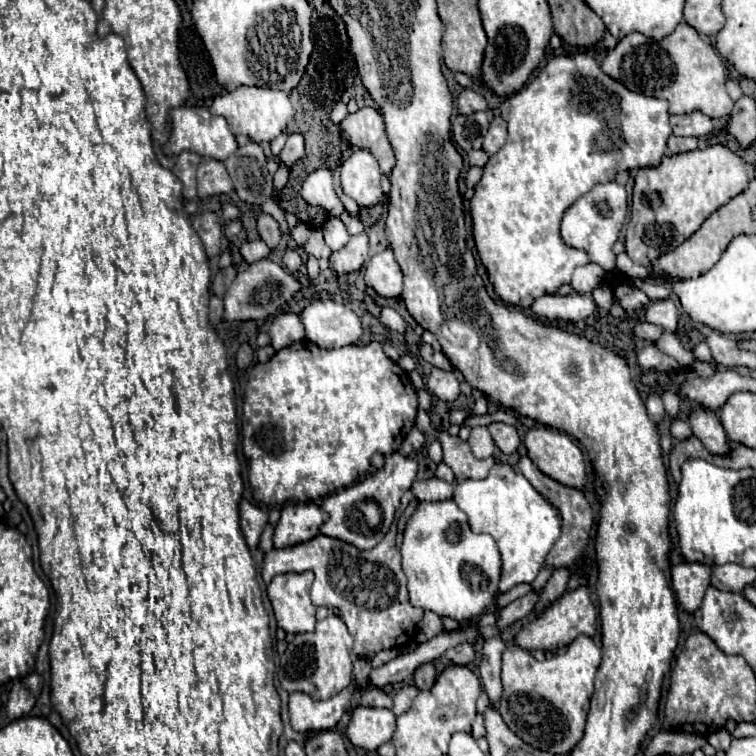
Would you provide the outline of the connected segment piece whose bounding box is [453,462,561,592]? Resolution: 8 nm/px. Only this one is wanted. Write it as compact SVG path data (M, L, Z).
M507 462L495 464L483 480L467 478L457 482L453 500L467 514L473 532L485 532L495 538L503 560L499 590L507 592L521 582L533 582L545 564L545 556L561 536L561 516L557 508Z

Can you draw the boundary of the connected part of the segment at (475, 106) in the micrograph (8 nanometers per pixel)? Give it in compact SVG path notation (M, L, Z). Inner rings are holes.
M465 88L459 96L457 96L457 108L461 114L473 114L477 110L487 110L487 100L485 96Z

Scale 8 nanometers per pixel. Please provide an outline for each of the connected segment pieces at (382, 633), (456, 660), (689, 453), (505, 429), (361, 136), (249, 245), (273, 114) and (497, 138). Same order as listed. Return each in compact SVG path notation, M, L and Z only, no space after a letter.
M397 520L373 550L359 550L341 542L337 538L329 538L325 534L315 536L309 542L295 544L289 548L273 548L265 554L263 562L263 580L269 584L273 576L285 572L315 572L315 584L311 586L311 600L315 606L339 608L339 616L345 620L349 630L355 636L353 652L357 656L373 658L377 652L387 648L401 648L411 642L417 630L417 624L423 618L423 610L411 606L407 596L407 578L401 570L401 554L395 544L397 536Z
M457 644L445 652L453 664L469 664L475 658L475 644Z
M691 436L689 440L677 442L669 454L669 470L671 470L671 476L675 482L679 482L681 464L689 458L703 458L703 460L715 462L715 456L711 452L707 452L707 448L695 436Z
M491 422L487 428L489 428L495 444L499 446L499 450L501 450L503 454L513 454L513 452L517 452L521 440L519 440L519 434L517 434L517 430L515 430L513 426L503 424L503 422Z
M369 106L359 108L357 112L351 112L341 124L339 124L343 140L347 140L351 146L369 150L383 172L391 172L395 166L395 156L391 150L391 144L385 136L385 124L383 116Z
M253 240L253 242L245 242L241 248L241 256L243 256L243 260L245 262L249 262L249 264L253 264L253 262L257 262L257 260L263 260L263 258L267 258L269 256L269 246L263 242L263 240Z
M241 86L233 92L217 96L211 104L211 112L225 116L233 134L245 134L257 144L271 142L275 136L279 136L285 130L287 122L293 118L293 106L289 102L287 92L257 88L257 86Z
M495 116L491 120L491 126L489 126L489 132L485 136L485 142L483 142L483 150L487 154L495 154L507 140L507 124L501 116Z

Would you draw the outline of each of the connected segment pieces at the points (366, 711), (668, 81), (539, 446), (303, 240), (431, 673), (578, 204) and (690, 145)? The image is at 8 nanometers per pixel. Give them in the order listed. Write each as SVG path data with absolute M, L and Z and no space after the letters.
M357 706L347 726L347 738L351 740L351 744L365 750L377 750L381 744L389 742L393 734L395 714L387 708Z
M681 22L673 34L659 42L641 36L639 32L625 36L605 56L601 70L633 92L665 98L671 114L689 114L701 110L709 118L725 118L733 108L733 100L725 92L727 68L721 56L687 22Z
M537 426L525 434L525 446L527 456L553 480L571 488L583 488L587 484L583 452L567 434Z
M299 222L295 228L291 228L291 236L297 242L297 246L305 246L309 240L309 234L311 234L311 228L305 222Z
M431 662L429 664L421 664L413 672L413 684L419 690L429 690L435 684L435 678L437 678L437 668Z
M617 182L597 184L593 190L589 190L585 196L577 198L565 210L565 216L561 218L561 238L571 248L585 250L595 264L599 264L605 272L609 272L615 268L615 254L611 248L619 236L619 230L623 228L625 214L627 214L627 192L625 192L625 188Z
M671 136L669 138L669 150L673 154L689 152L689 150L695 150L695 148L697 148L697 138L695 136Z

